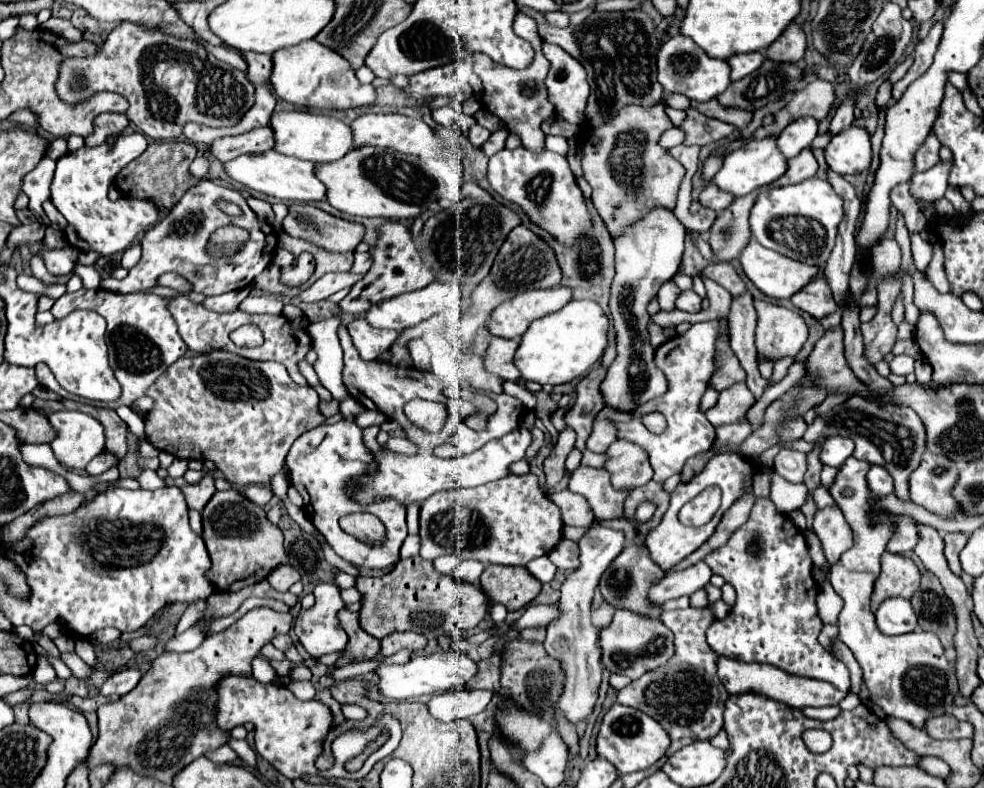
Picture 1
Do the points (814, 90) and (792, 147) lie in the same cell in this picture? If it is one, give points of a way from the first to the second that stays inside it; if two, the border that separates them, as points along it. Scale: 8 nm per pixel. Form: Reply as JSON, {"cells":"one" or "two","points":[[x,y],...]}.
{"cells":"two","points":[[778,136],[787,125],[790,125],[798,118],[811,116],[820,122]]}

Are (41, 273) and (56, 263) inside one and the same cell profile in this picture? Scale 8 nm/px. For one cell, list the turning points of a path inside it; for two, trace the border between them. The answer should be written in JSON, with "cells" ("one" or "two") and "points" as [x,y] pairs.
{"cells":"two","points":[[41,254],[42,258],[44,259],[47,271],[51,275],[63,277],[65,275],[69,275],[69,273],[71,273],[71,271],[74,270]]}

